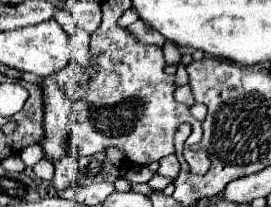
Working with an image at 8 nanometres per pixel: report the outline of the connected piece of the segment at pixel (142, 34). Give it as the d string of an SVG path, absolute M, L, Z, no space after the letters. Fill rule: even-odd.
M142 20L127 27L129 34L143 45L156 45L163 48L166 39L156 30L149 28Z

